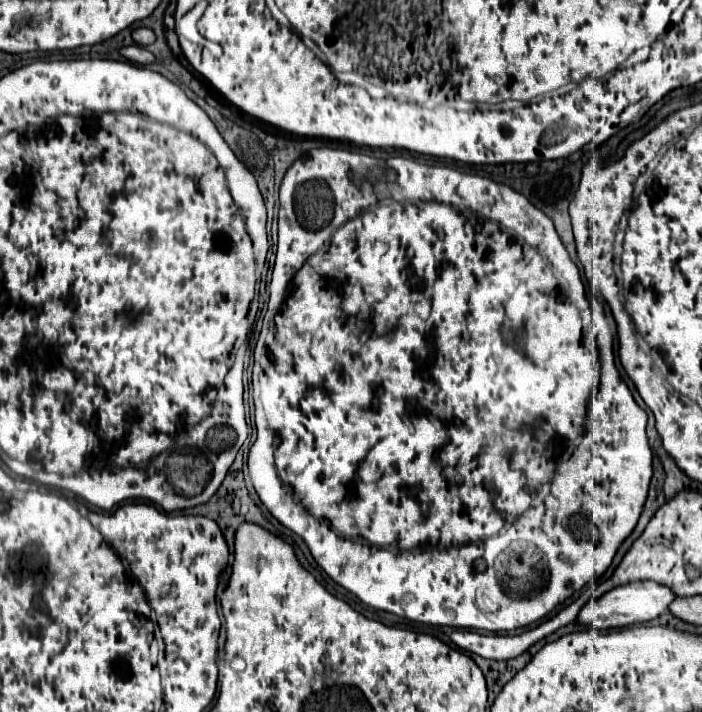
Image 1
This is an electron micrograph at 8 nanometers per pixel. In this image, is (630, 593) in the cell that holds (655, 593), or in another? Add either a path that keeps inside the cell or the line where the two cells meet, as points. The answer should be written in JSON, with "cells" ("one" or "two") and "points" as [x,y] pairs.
{"cells":"one","points":[[642,594]]}

